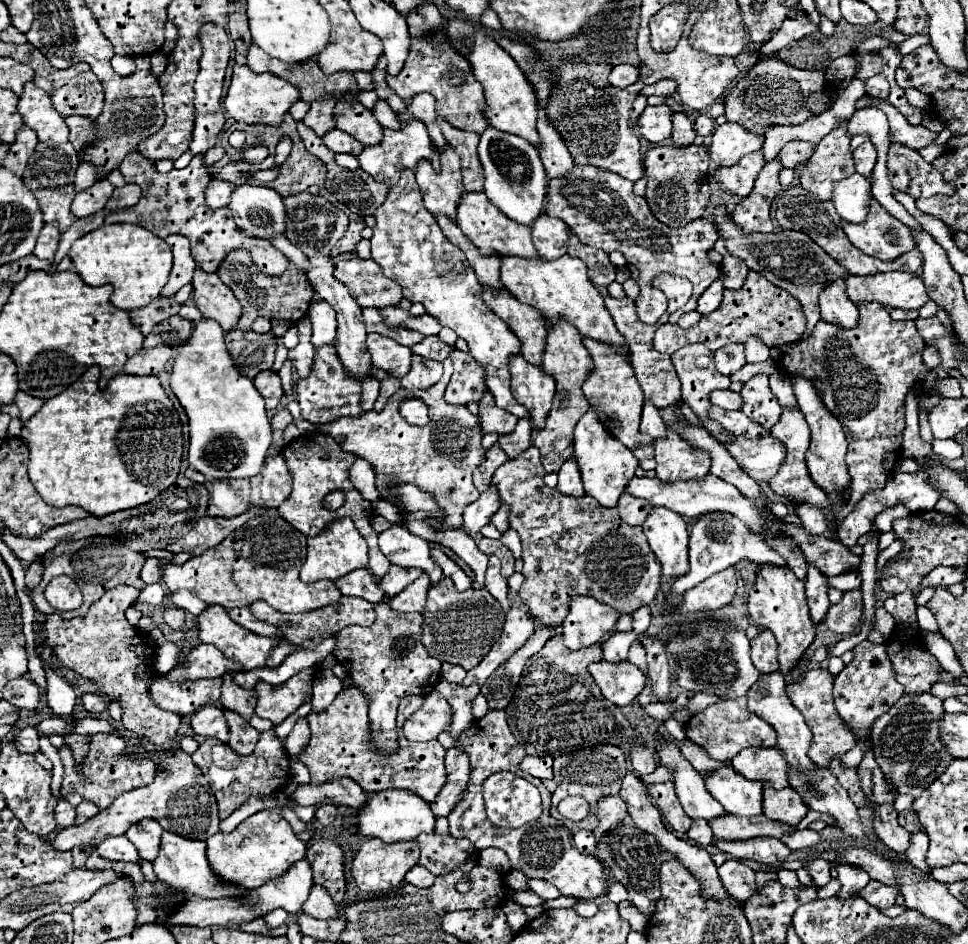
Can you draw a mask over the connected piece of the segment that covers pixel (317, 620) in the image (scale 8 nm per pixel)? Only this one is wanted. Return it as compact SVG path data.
M342 596L336 604L330 604L330 606L320 608L320 610L312 610L308 614L280 614L274 608L270 608L266 602L254 602L250 606L250 610L258 620L280 628L280 632L284 632L284 638L288 642L292 642L292 644L296 644L298 648L304 648L304 650L306 648L316 648L324 638L338 634L340 628L346 628L350 624L370 626L374 622L374 618L376 618L376 614L372 610L372 604L368 604L366 600L354 598L354 596Z

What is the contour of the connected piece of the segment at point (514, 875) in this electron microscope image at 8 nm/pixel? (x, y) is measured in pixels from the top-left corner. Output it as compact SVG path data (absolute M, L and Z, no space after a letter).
M510 870L506 874L506 884L512 888L512 890L530 890L528 886L528 876L520 870Z

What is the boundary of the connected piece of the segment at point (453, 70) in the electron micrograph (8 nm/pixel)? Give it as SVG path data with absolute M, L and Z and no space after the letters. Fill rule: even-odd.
M446 24L442 30L430 32L428 36L410 36L412 48L408 52L408 60L404 68L396 76L386 74L388 86L402 98L410 100L414 94L428 92L436 98L436 110L440 116L444 116L454 128L460 130L472 130L472 132L484 132L488 126L488 118L484 116L484 92L482 86L476 82L474 72L470 68L470 62L456 52L454 44L448 40Z

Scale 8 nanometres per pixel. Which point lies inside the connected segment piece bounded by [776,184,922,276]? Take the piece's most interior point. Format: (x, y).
(797, 209)

